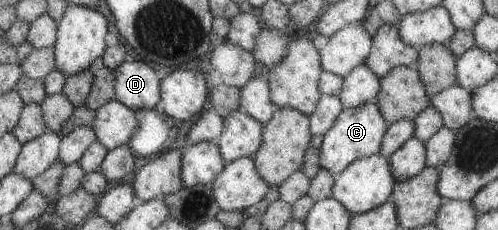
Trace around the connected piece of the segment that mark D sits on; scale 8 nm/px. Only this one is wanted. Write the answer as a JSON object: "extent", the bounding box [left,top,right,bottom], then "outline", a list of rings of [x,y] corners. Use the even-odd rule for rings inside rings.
{"extent":[114,60,159,111],"outline":[[[125,60],[114,70],[114,100],[133,111],[150,109],[159,98],[156,73],[147,64]]]}

